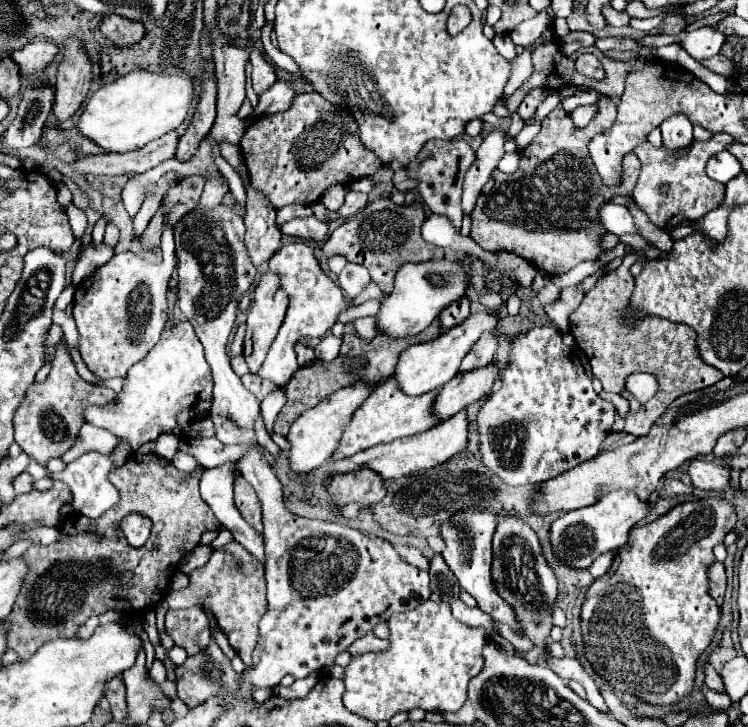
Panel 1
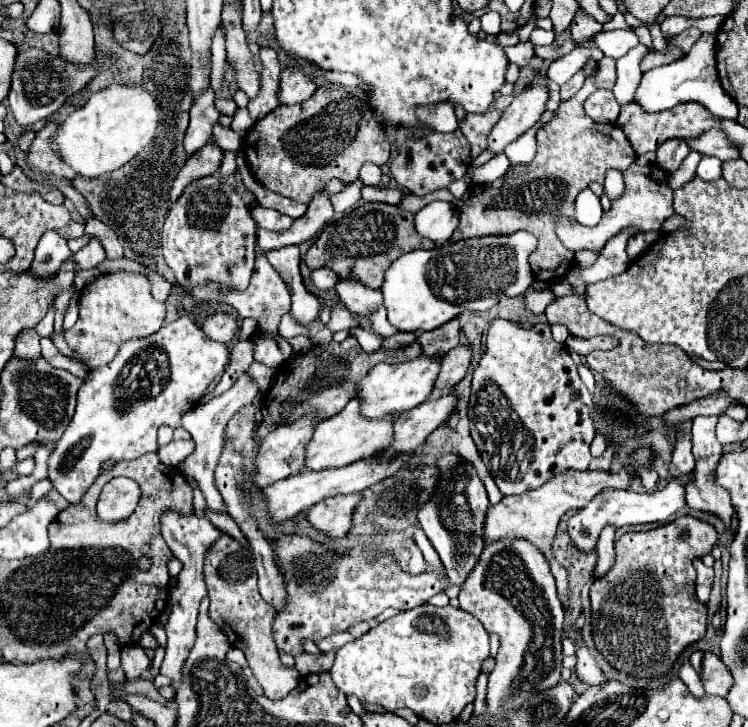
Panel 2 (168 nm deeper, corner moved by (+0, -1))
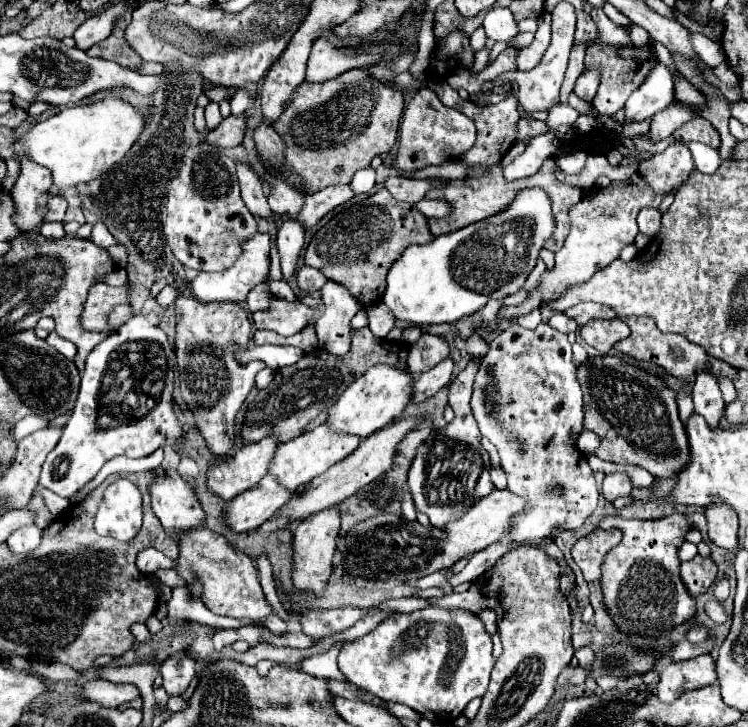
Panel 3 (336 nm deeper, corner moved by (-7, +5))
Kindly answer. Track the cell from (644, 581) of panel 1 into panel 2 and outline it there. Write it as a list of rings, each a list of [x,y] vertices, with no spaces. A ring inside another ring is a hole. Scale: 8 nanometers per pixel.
[[[680,516],[674,522],[648,532],[628,532],[614,544],[616,562],[612,570],[602,578],[596,578],[590,588],[592,636],[600,654],[614,668],[646,678],[664,676],[674,666],[682,650],[706,634],[706,604],[700,604],[694,594],[696,570],[692,560],[708,554],[714,544],[714,526],[692,516]]]

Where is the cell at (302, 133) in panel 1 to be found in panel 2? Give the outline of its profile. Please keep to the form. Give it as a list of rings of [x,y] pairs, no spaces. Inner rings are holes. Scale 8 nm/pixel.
[[[326,84],[320,86],[306,102],[294,106],[280,104],[268,116],[258,120],[248,132],[248,136],[242,140],[242,150],[246,154],[248,164],[252,166],[254,176],[268,190],[308,204],[314,194],[326,190],[328,180],[338,178],[342,182],[352,182],[358,178],[358,172],[364,162],[384,166],[390,158],[390,140],[364,98],[348,92],[344,86]]]

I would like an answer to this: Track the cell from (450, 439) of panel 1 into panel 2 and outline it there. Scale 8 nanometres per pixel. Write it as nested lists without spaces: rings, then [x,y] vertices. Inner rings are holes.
[[[404,454],[400,458],[396,458],[394,462],[386,462],[386,464],[378,464],[376,460],[372,462],[372,458],[366,460],[358,460],[354,464],[342,466],[342,468],[334,468],[334,470],[322,470],[322,472],[300,472],[296,476],[278,480],[266,488],[262,488],[262,496],[264,496],[264,506],[270,514],[272,522],[284,522],[290,520],[294,516],[298,516],[300,512],[308,510],[310,506],[330,498],[330,496],[338,496],[338,494],[352,494],[352,492],[362,492],[364,488],[380,482],[382,478],[394,474],[396,470],[402,468],[402,464],[408,460],[410,454]]]

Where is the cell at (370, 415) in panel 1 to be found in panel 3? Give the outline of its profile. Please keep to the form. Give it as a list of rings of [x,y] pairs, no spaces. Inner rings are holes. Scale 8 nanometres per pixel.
[[[323,422],[315,430],[303,432],[297,438],[281,444],[281,448],[277,448],[277,456],[269,468],[269,474],[277,476],[281,480],[281,484],[285,484],[287,488],[299,488],[299,486],[311,482],[315,476],[321,476],[323,472],[327,472],[329,466],[333,466],[337,460],[343,460],[345,456],[349,456],[359,446],[359,442],[361,442],[359,436],[337,434],[329,428],[327,422]]]

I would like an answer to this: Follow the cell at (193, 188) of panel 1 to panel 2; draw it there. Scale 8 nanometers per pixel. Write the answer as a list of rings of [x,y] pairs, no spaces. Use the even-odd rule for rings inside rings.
[[[208,142],[204,148],[200,148],[198,152],[194,152],[184,168],[178,172],[176,180],[174,180],[174,186],[172,186],[172,194],[170,194],[170,206],[172,202],[176,202],[176,198],[182,194],[182,190],[192,182],[192,180],[198,180],[200,176],[210,176],[218,170],[220,162],[222,162],[222,156],[224,156],[224,150],[212,142]]]

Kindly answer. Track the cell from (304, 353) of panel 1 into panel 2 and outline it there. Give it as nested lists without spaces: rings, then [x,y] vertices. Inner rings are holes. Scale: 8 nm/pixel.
[[[286,312],[286,314],[282,316],[280,326],[278,326],[278,334],[280,334],[282,338],[292,338],[292,336],[296,336],[296,334],[306,334],[306,332],[308,332],[308,328],[302,326],[302,324],[296,324],[296,322],[290,318],[290,312]]]

